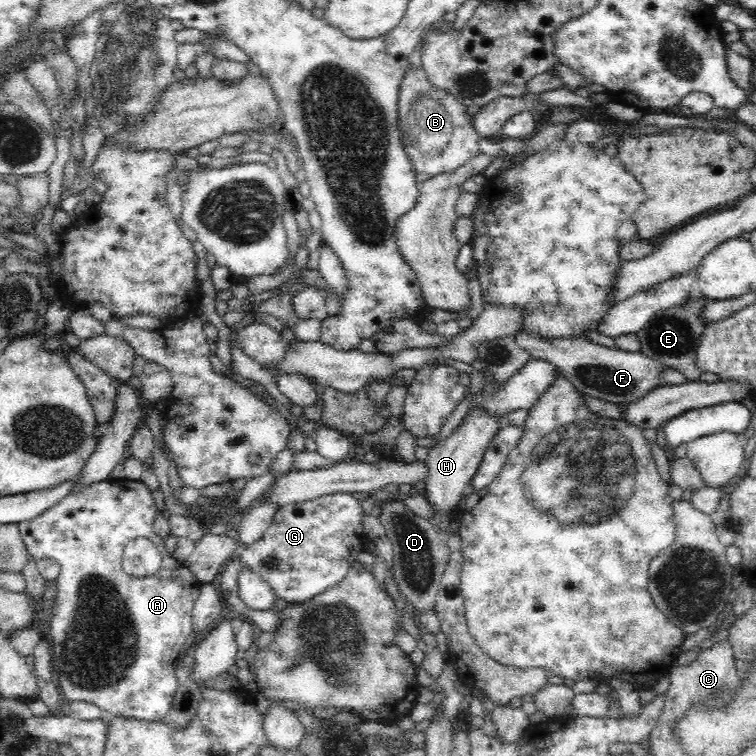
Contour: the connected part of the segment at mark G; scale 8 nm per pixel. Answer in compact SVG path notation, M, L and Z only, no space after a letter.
M332 493L318 498L293 502L277 508L270 528L263 537L241 552L238 559L271 587L282 603L302 603L334 586L348 574L349 566L357 561L368 540L362 528L362 509L352 493Z

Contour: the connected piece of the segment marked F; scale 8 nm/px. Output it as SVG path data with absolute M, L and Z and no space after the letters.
M518 331L514 334L514 339L522 349L532 355L532 358L542 359L559 368L560 372L583 395L614 404L628 404L644 398L648 392L660 387L658 377L661 372L668 370L667 366L644 356L640 350L624 352L624 350L608 348L580 337L560 338L552 340L549 344L543 338Z

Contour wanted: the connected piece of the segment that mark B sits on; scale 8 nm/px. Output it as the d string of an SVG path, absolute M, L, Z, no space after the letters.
M411 66L408 68L399 90L399 130L403 133L403 146L411 158L416 173L425 174L428 177L453 173L453 170L464 166L470 158L480 152L478 142L482 137L473 130L469 120L472 116L466 113L465 107L448 93L434 89L429 84L423 68L412 68Z

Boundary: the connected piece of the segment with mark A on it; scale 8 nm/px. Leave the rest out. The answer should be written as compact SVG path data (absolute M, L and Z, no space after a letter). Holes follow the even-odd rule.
M117 474L111 480L97 482L79 491L74 491L66 498L63 498L62 501L57 502L52 508L45 510L40 516L29 521L18 523L19 531L21 532L21 537L23 538L28 554L32 555L36 561L45 558L55 560L60 567L56 582L58 594L56 594L55 598L55 604L58 604L58 606L54 605L54 614L52 614L50 622L50 629L52 631L51 666L52 671L56 672L57 682L60 684L62 692L64 692L64 698L66 698L69 703L76 702L76 700L84 700L84 702L96 704L96 706L109 717L132 718L146 722L162 721L166 714L168 714L168 710L172 707L174 694L176 694L176 690L178 690L178 679L176 679L174 662L176 662L178 656L180 656L180 650L182 650L182 647L186 644L186 638L193 632L192 613L194 603L198 598L198 592L200 592L200 586L202 585L185 564L182 565L177 560L174 560L174 557L166 551L163 538L157 535L156 531L153 529L153 520L155 514L158 512L156 503L154 503L154 499L152 498L153 491L154 490L150 490L140 480L124 479ZM140 538L150 540L162 557L161 570L156 571L156 574L146 577L134 577L126 574L123 571L123 564L121 563L124 545L128 541Z

